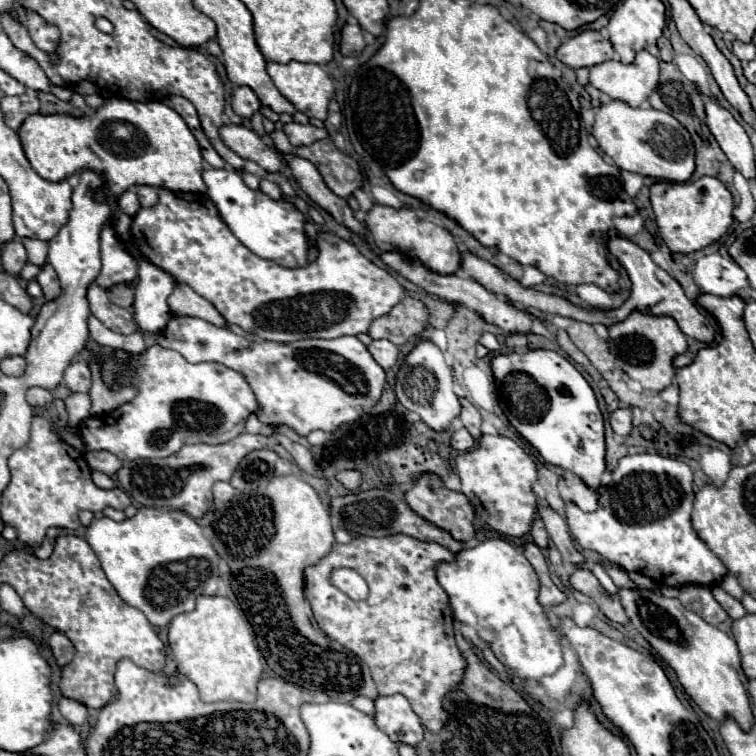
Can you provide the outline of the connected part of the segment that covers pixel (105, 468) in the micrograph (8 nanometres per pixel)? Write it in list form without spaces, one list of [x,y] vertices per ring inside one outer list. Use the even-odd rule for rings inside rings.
[[[107,450],[85,452],[85,456],[87,456],[87,464],[91,464],[91,470],[99,470],[109,476],[113,476],[123,466],[123,460],[119,460],[115,454],[111,454]]]

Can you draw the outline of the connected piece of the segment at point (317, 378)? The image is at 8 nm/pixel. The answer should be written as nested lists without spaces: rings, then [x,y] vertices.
[[[173,316],[157,342],[163,348],[177,350],[193,364],[219,362],[243,374],[259,402],[257,418],[263,424],[289,426],[299,436],[307,436],[317,428],[333,432],[341,424],[355,422],[379,402],[387,380],[385,370],[355,336],[335,340],[303,338],[291,344],[251,342],[201,318]]]

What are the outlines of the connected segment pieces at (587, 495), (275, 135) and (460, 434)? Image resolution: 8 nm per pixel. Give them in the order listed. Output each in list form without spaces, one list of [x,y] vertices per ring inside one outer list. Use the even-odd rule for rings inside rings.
[[[559,482],[559,494],[563,500],[575,502],[585,512],[595,512],[599,508],[599,494],[585,486],[583,482],[565,486],[565,482]]]
[[[275,130],[271,135],[271,139],[274,142],[274,146],[276,146],[276,149],[286,153],[286,154],[292,154],[292,145],[290,144],[287,136],[285,133],[281,130]]]
[[[459,428],[459,430],[455,430],[455,432],[453,432],[451,446],[453,446],[455,450],[465,452],[465,450],[469,450],[469,448],[473,448],[473,446],[475,446],[475,438],[467,432],[467,428]]]

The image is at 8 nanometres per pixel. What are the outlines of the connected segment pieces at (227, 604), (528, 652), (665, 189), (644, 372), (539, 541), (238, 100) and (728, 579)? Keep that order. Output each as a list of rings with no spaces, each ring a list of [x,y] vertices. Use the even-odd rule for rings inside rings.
[[[199,596],[197,608],[193,612],[179,614],[169,624],[169,646],[177,662],[177,674],[189,678],[201,694],[203,702],[251,702],[257,696],[257,682],[261,678],[261,652],[255,644],[255,632],[243,616],[243,610],[227,596]]]
[[[485,540],[477,544],[471,550],[461,550],[453,562],[439,564],[437,568],[437,580],[443,586],[443,590],[449,596],[453,616],[457,612],[457,620],[471,624],[479,638],[489,644],[489,648],[495,652],[495,656],[519,678],[523,680],[539,680],[547,674],[553,674],[557,670],[557,630],[551,626],[545,608],[539,606],[537,594],[539,594],[539,580],[535,576],[535,570],[531,568],[529,560],[523,556],[523,552],[513,546],[507,540]]]
[[[703,176],[695,182],[655,182],[651,186],[651,204],[659,234],[671,252],[691,254],[719,240],[733,222],[733,198],[727,186],[715,176]]]
[[[633,310],[623,322],[611,324],[609,340],[615,346],[617,366],[629,378],[637,380],[647,392],[661,392],[673,382],[673,358],[687,350],[685,334],[671,316],[653,316],[641,310]]]
[[[537,518],[537,520],[533,522],[531,536],[533,536],[533,542],[535,542],[539,548],[547,548],[547,544],[549,544],[549,534],[547,534],[547,528],[545,528],[545,524],[543,524],[541,518]]]
[[[237,86],[233,90],[233,98],[231,98],[231,106],[235,110],[235,114],[243,116],[243,118],[251,118],[259,108],[261,108],[261,102],[259,98],[255,96],[255,92],[247,86]]]
[[[727,574],[723,580],[721,580],[721,584],[719,584],[727,594],[731,594],[735,600],[741,600],[743,598],[743,594],[745,594],[745,590],[741,588],[741,584],[739,584],[739,580],[733,576],[733,574]]]

